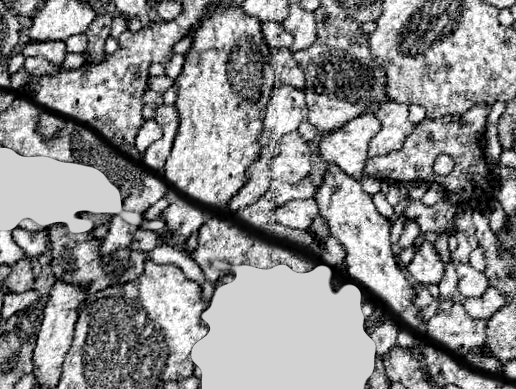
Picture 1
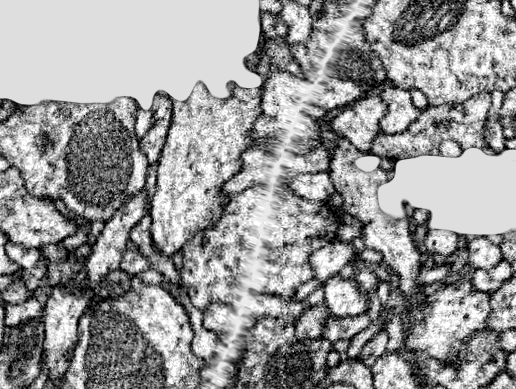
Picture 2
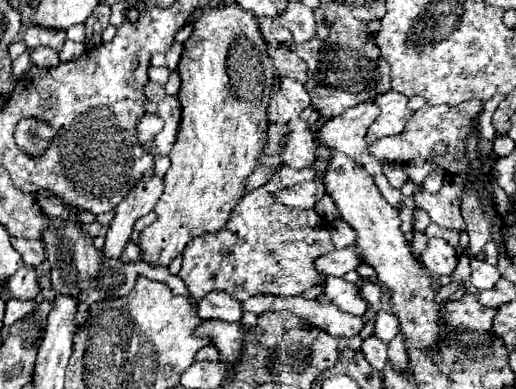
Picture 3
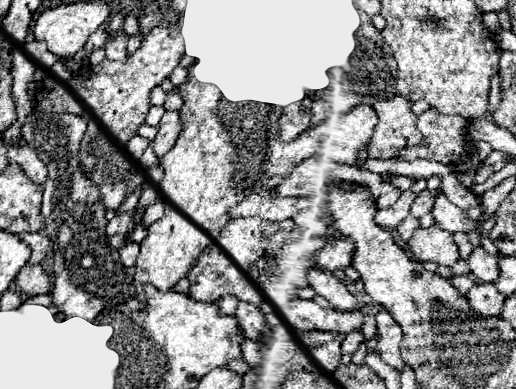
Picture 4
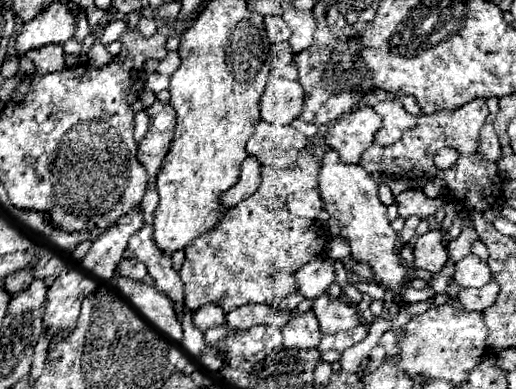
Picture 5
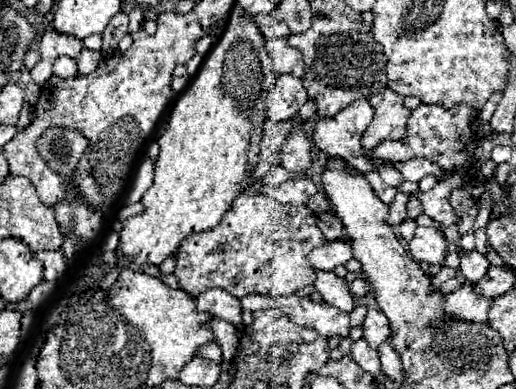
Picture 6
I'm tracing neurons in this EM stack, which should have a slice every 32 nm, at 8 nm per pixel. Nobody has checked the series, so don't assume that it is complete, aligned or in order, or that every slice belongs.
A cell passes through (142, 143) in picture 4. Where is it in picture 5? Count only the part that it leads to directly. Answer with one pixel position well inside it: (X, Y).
(143, 122)

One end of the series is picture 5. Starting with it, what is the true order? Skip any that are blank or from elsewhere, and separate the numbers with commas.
5, 2, 1, 3, 6, 4

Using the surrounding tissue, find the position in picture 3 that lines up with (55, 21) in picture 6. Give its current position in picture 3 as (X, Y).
(40, 12)

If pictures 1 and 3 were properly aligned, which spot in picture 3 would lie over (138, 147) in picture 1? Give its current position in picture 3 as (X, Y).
(139, 137)

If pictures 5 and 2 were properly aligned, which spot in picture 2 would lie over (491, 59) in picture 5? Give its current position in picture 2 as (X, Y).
(493, 50)

